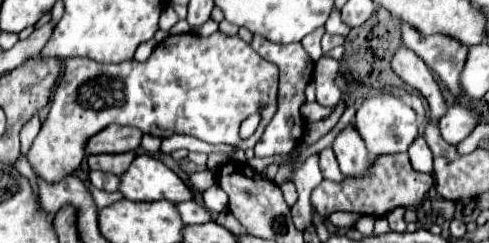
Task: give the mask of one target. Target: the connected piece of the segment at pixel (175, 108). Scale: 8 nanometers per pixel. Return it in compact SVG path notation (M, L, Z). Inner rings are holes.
M215 32L209 38L197 34L167 36L151 54L147 62L127 60L121 64L101 64L89 58L67 58L63 70L63 82L53 92L49 114L35 138L27 158L33 170L47 182L57 182L67 174L75 172L81 160L87 156L85 148L91 136L101 132L109 124L135 126L145 134L157 138L169 138L175 132L191 134L209 144L229 144L237 148L253 148L261 138L265 126L277 112L277 66L263 60L253 48L239 36L225 36ZM261 110L261 122L253 136L241 140L239 126L253 112Z

